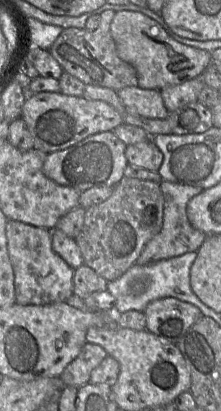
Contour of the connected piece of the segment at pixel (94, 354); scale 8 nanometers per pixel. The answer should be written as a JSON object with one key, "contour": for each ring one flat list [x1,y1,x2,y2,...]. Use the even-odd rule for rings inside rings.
{"contour":[[86,342,79,354,73,359,60,375,65,386,77,389,90,380,90,374,107,356,106,351,99,345]]}

